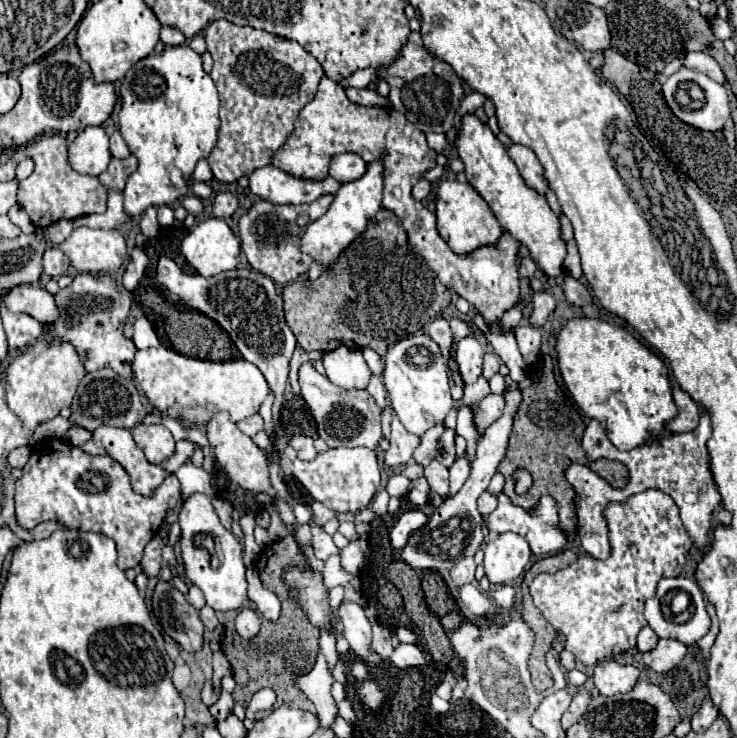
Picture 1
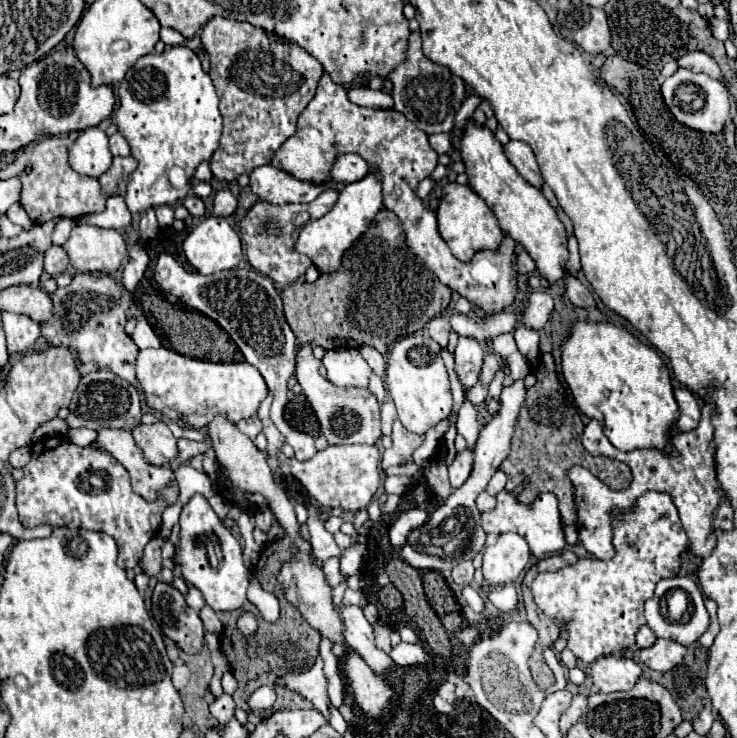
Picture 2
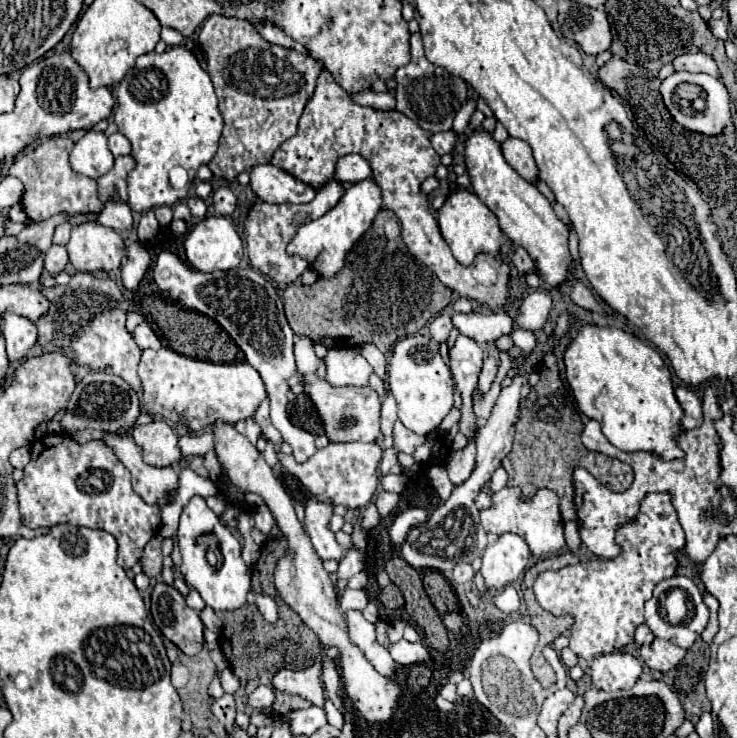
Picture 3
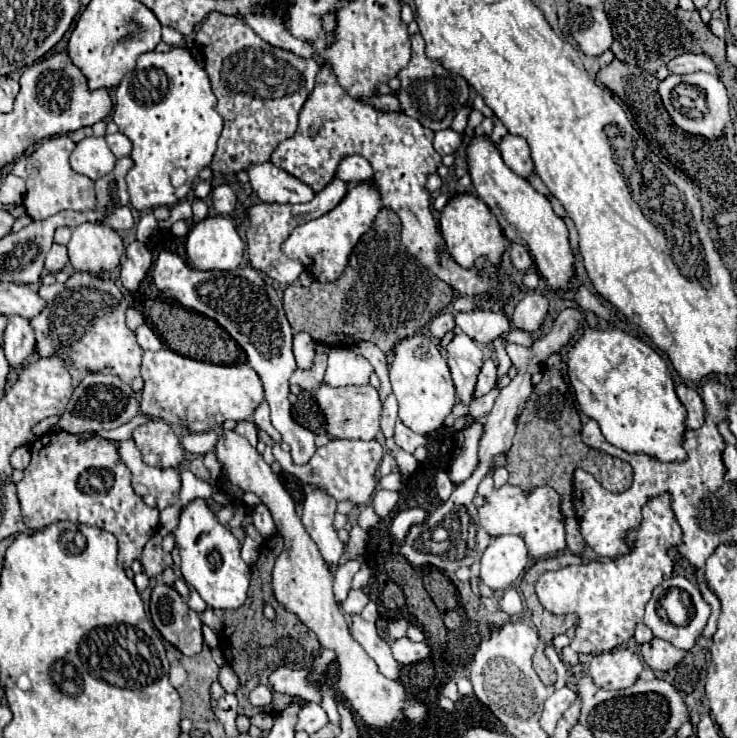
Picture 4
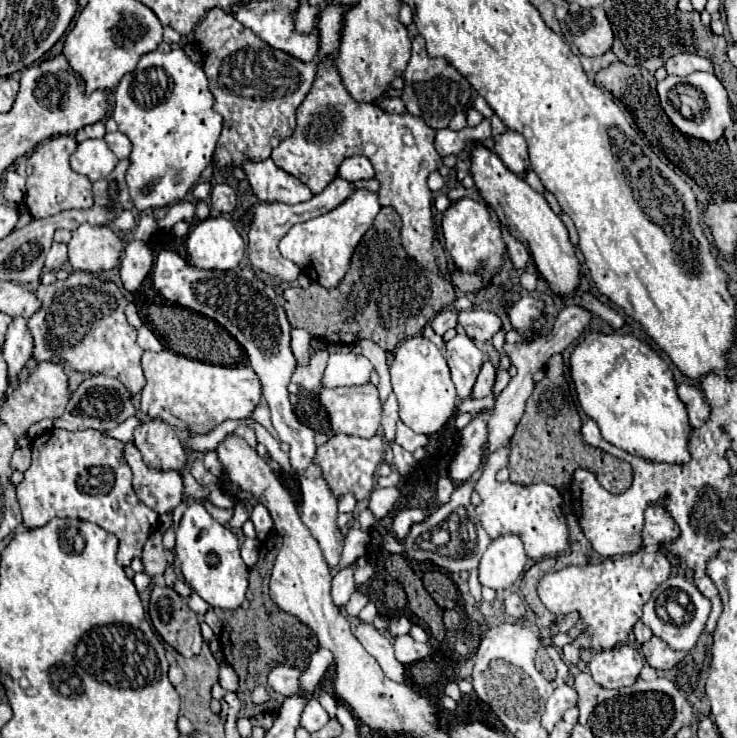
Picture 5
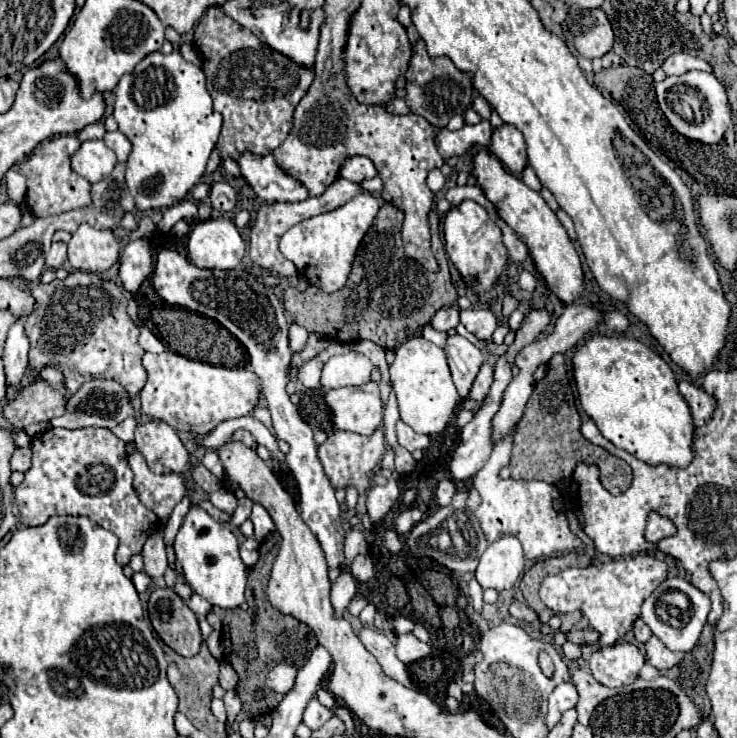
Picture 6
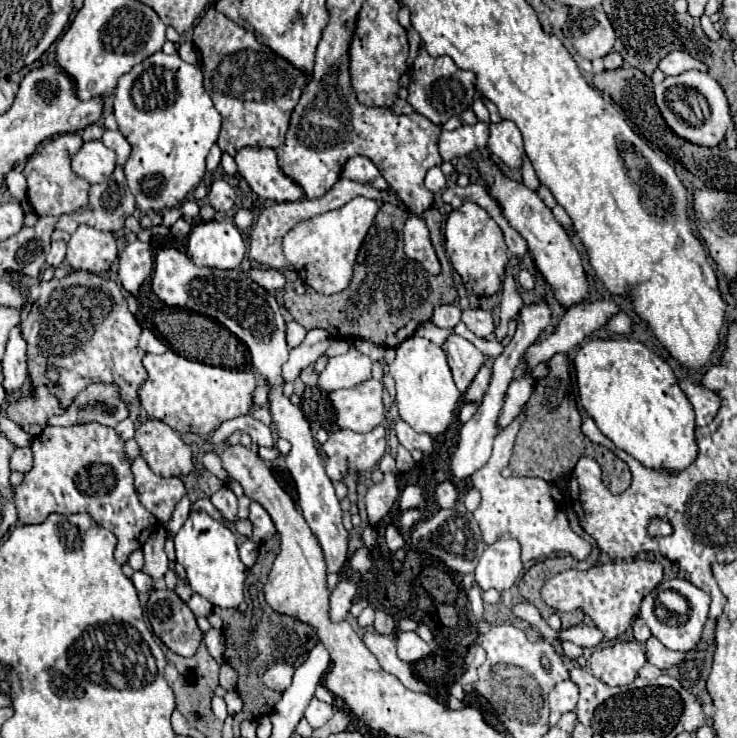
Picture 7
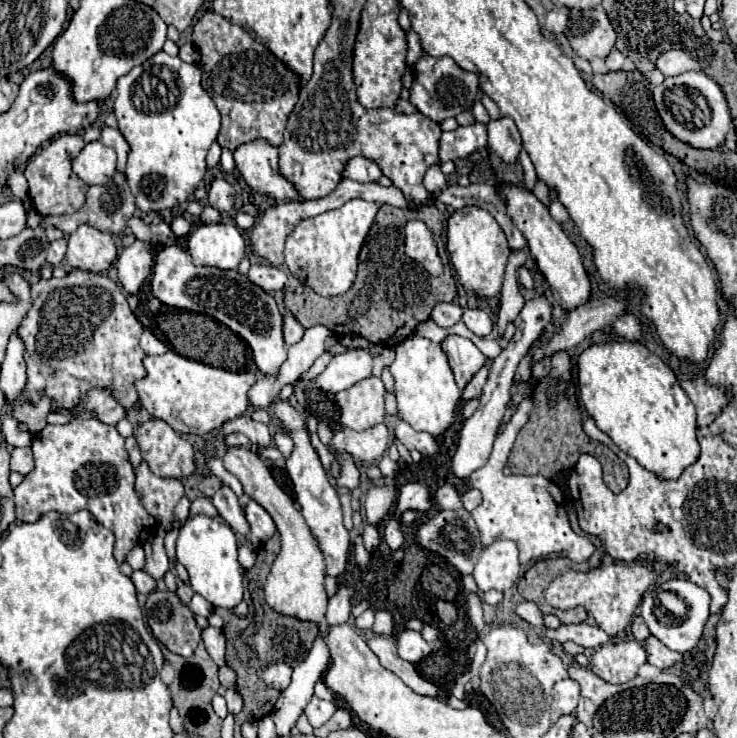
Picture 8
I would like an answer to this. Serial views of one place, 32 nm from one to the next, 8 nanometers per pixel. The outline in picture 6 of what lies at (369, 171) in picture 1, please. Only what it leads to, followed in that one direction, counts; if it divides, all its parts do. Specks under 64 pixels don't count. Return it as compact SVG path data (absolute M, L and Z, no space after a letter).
M360 192L354 198L350 198L344 206L292 226L280 240L280 252L296 264L298 272L306 276L310 284L324 288L324 292L340 290L344 286L344 280L348 278L356 248L368 232L368 228L372 226L372 220L376 218L378 210L378 196Z

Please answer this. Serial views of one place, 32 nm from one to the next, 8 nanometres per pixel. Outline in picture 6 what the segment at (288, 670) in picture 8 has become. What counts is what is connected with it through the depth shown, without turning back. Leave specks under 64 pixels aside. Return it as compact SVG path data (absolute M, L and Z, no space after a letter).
M276 664L268 676L266 676L266 686L274 692L280 692L280 694L288 694L292 688L294 688L294 682L296 682L296 670L292 670L292 666L288 664Z

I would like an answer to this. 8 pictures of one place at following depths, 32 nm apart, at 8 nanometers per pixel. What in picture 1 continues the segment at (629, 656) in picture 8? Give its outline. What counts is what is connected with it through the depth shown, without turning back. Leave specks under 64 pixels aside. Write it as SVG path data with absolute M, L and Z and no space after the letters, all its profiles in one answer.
M604 660L594 668L594 686L602 696L624 694L634 688L638 682L638 668L618 664L614 660Z

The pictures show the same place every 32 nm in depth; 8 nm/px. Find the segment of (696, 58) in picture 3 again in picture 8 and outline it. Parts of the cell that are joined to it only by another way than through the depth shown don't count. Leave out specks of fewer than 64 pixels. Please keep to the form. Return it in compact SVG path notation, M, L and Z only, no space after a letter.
M668 50L660 56L660 60L656 62L656 68L664 74L664 76L678 76L686 70L702 70L700 62L696 62L694 58L690 58L686 52L682 50Z

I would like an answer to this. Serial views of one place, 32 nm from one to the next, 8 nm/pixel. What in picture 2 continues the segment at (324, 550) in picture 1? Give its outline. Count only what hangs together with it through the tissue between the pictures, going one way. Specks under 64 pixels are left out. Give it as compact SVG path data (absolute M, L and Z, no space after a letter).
M308 506L308 530L310 530L310 544L312 544L312 552L318 560L328 560L330 556L340 556L342 550L336 546L334 538L330 532L326 532L324 528L324 514L320 514L318 510L314 510L314 506Z

